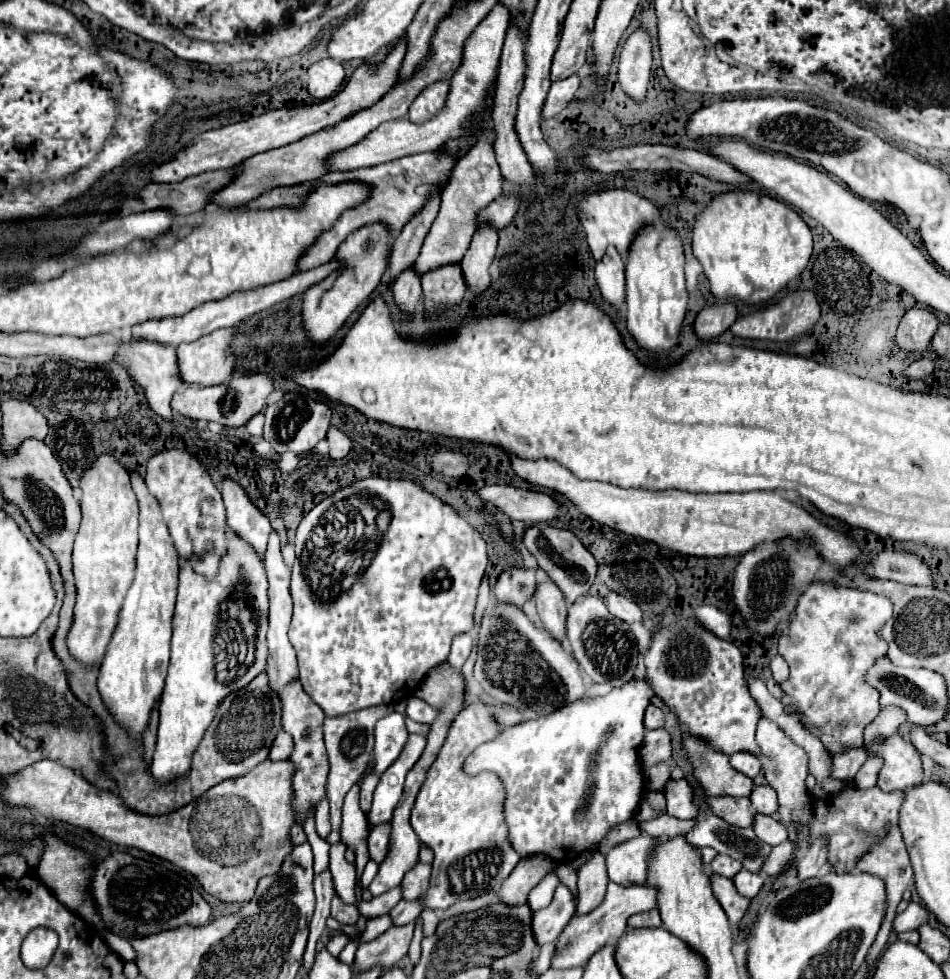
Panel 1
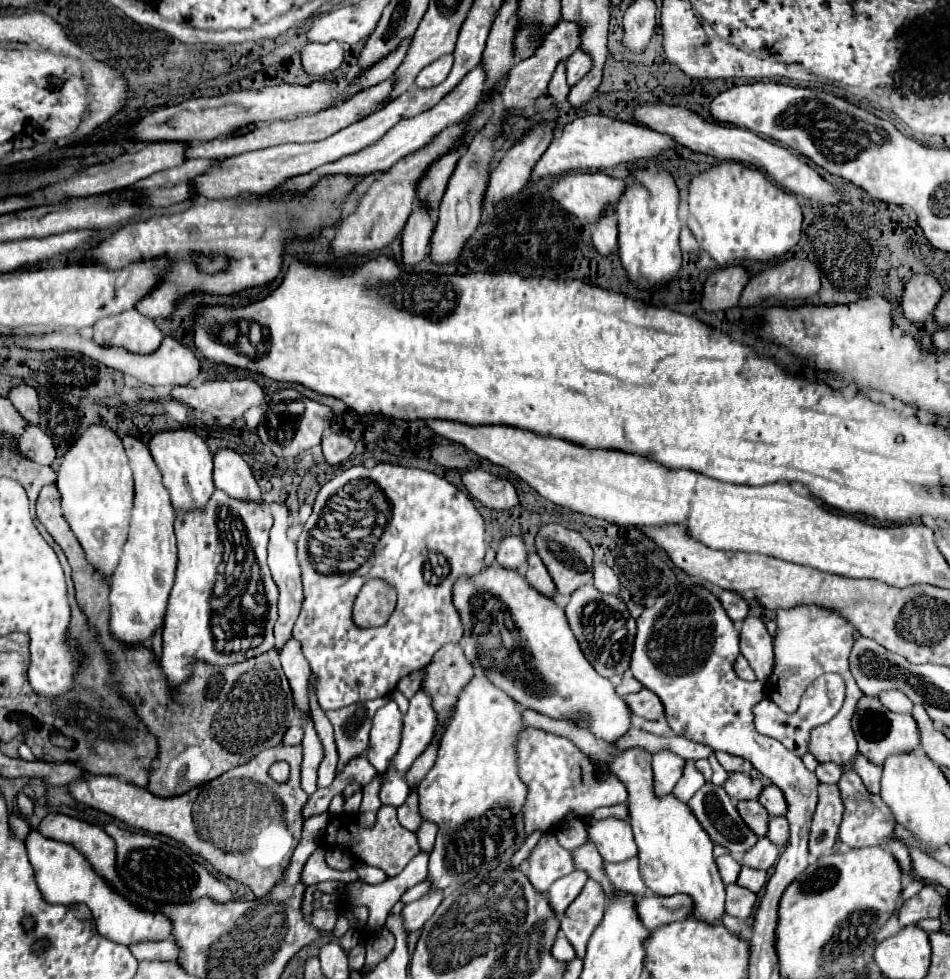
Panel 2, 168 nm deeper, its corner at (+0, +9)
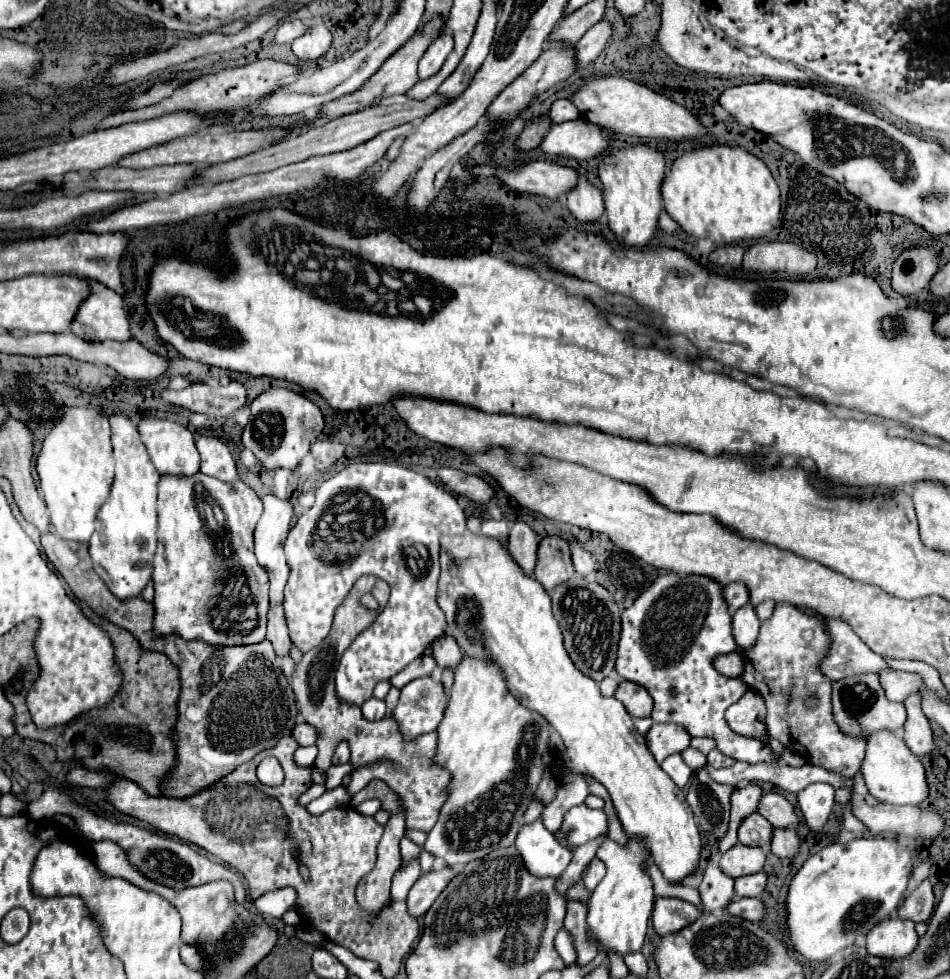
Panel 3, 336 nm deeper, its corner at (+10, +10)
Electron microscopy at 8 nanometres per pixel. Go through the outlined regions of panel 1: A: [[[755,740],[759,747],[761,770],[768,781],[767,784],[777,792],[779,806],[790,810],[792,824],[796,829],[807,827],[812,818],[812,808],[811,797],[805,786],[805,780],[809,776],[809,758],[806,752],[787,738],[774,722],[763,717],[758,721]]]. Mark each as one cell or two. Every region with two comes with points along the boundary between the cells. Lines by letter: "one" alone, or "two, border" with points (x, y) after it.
A: one

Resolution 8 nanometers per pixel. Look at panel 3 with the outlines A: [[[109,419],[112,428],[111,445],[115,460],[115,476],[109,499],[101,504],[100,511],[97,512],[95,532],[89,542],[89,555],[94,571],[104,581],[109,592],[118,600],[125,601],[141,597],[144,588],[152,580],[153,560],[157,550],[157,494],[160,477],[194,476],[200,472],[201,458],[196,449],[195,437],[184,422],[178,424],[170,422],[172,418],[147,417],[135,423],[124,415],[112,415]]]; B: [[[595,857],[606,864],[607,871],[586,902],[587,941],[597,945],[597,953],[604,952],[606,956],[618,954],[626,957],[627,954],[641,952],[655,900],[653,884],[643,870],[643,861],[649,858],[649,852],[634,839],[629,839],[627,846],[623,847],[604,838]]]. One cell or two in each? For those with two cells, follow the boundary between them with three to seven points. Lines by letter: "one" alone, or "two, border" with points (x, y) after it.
A: two, border (137, 423), (136, 428), (141, 442), (147, 451), (153, 467), (161, 475)
B: one

